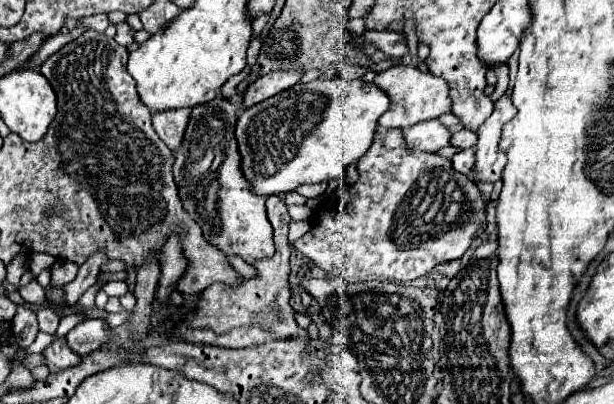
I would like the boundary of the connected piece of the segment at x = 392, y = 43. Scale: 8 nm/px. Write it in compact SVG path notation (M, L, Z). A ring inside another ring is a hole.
M386 30L384 34L380 32L364 32L364 40L370 42L372 46L376 46L386 58L402 58L404 54L408 54L406 42L402 40L400 34Z

